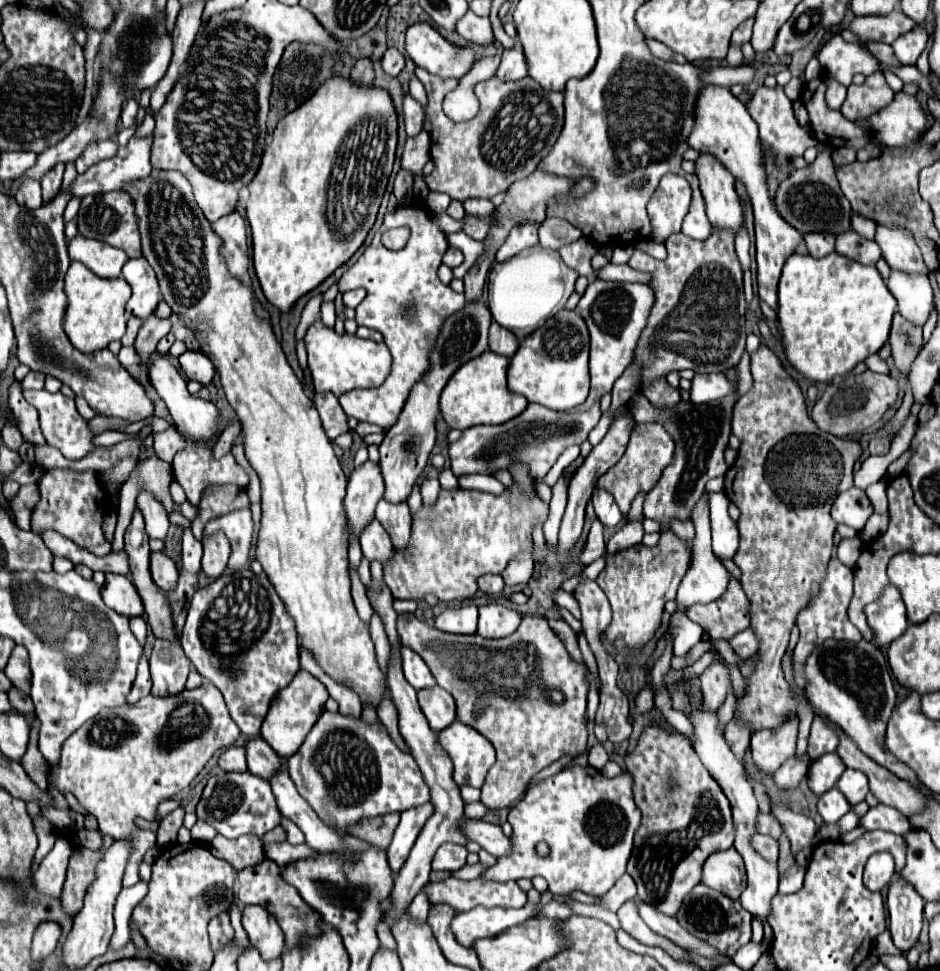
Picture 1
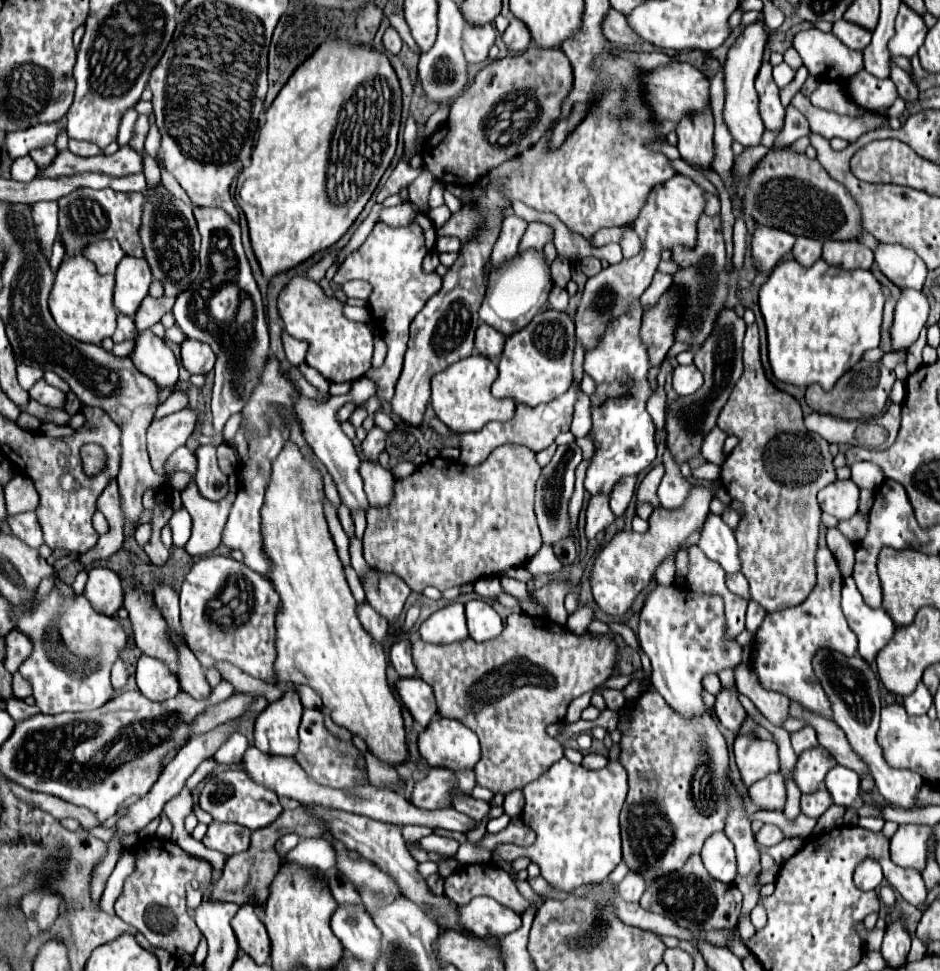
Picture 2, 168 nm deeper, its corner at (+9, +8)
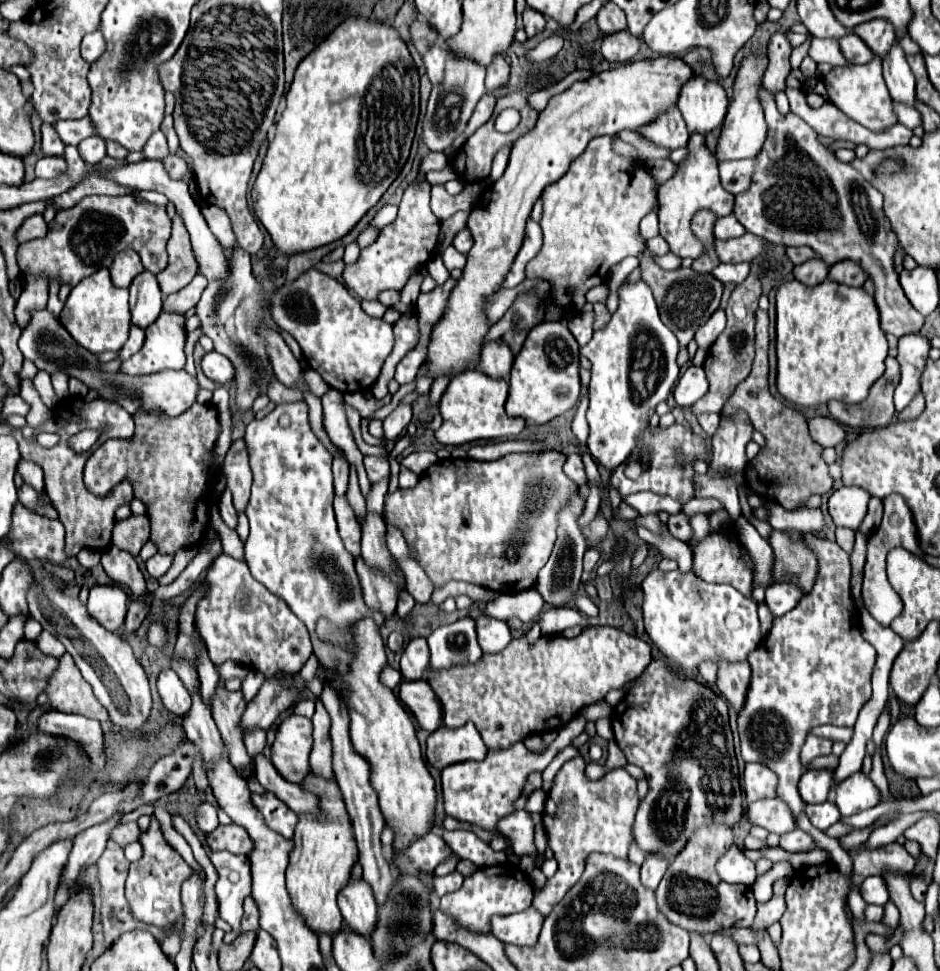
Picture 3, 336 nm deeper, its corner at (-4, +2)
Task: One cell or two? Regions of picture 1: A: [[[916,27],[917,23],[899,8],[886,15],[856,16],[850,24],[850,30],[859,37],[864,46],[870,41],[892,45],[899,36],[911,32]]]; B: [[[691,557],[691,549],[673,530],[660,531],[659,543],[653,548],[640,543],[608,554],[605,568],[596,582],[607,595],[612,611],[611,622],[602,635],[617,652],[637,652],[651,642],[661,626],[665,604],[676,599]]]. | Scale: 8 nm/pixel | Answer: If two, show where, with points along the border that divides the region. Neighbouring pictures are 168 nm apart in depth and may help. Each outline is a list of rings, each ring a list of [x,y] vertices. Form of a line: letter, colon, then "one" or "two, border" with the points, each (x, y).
A: one
B: one

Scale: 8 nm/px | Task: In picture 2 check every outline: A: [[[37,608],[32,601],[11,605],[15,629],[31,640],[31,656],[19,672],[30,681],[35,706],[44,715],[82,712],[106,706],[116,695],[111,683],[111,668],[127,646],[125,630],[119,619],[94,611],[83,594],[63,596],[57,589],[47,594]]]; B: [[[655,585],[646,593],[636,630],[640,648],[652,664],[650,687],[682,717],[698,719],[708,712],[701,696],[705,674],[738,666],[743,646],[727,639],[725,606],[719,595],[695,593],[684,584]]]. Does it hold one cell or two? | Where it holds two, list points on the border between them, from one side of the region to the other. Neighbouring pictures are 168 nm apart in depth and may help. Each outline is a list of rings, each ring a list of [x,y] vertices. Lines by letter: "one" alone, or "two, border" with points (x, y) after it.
A: one
B: one

